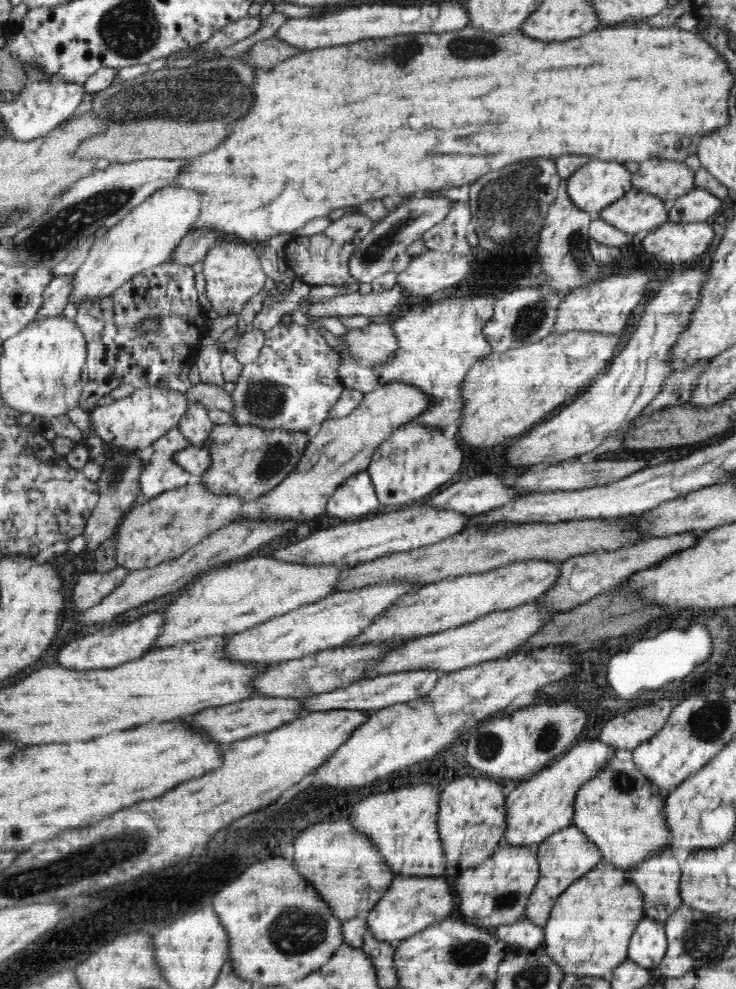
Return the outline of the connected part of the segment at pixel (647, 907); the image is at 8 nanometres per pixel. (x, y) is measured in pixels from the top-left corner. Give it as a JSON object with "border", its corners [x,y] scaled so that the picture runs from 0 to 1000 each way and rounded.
{"border":[[[910,857],[908,859],[909,861],[905,861],[905,859],[889,861],[886,868],[875,870],[875,872],[870,872],[853,880],[856,889],[859,889],[872,901],[872,907],[875,907],[872,921],[875,921],[875,926],[898,933],[902,933],[928,913],[923,899],[925,876],[921,874],[921,870],[918,870],[918,866],[913,863]]]}

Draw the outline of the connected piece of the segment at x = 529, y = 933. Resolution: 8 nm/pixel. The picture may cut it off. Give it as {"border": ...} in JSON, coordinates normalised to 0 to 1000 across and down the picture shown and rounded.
{"border":[[[711,927],[694,935],[671,938],[671,944],[688,951],[700,962],[716,962],[738,958],[739,939],[726,935],[720,929]]]}

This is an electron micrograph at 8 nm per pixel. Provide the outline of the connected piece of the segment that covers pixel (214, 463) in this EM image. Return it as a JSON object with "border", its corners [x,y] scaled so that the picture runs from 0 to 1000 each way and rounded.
{"border":[[[318,427],[304,430],[288,429],[284,448],[280,452],[287,461],[287,468],[284,474],[276,477],[273,483],[268,482],[264,485],[273,486],[276,491],[291,501],[318,501],[332,508],[351,506],[353,502],[370,497],[375,490],[380,489],[394,476],[398,476],[401,469],[414,456],[418,444],[417,437],[386,437],[376,433],[375,435],[356,435],[338,429],[323,431]]]}

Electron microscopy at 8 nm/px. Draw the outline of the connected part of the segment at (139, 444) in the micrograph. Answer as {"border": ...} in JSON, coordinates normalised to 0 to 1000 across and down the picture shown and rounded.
{"border":[[[197,389],[196,392],[183,393],[177,400],[166,404],[155,404],[148,410],[130,412],[122,417],[121,425],[126,425],[125,438],[136,441],[143,449],[148,449],[151,457],[189,457],[239,432],[255,412],[250,396]]]}

